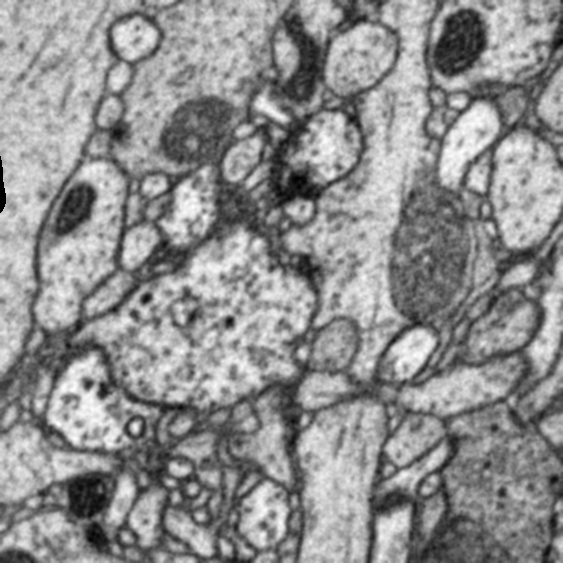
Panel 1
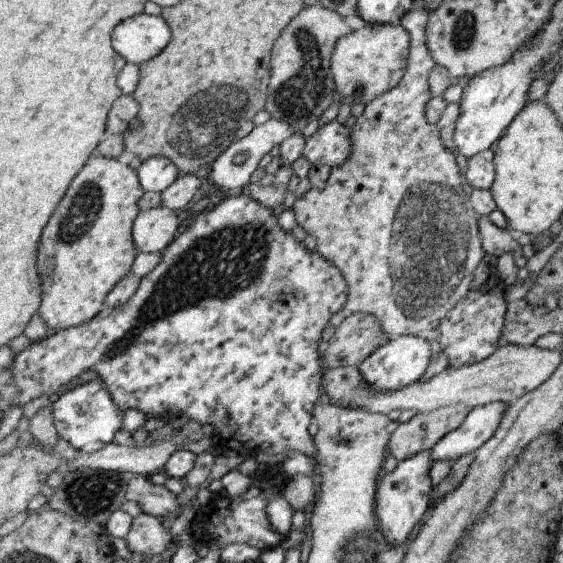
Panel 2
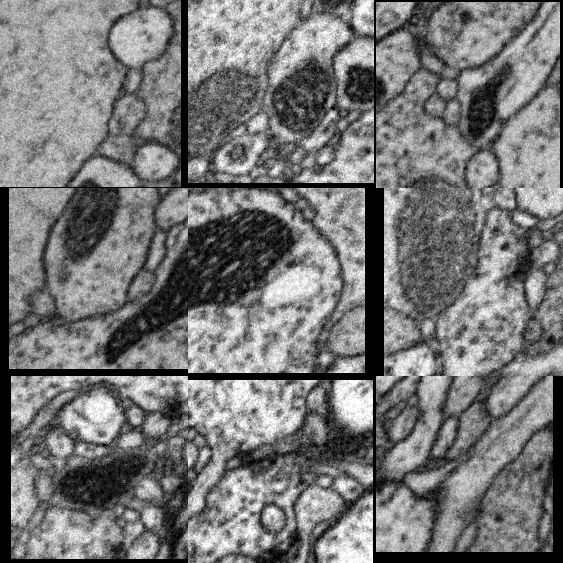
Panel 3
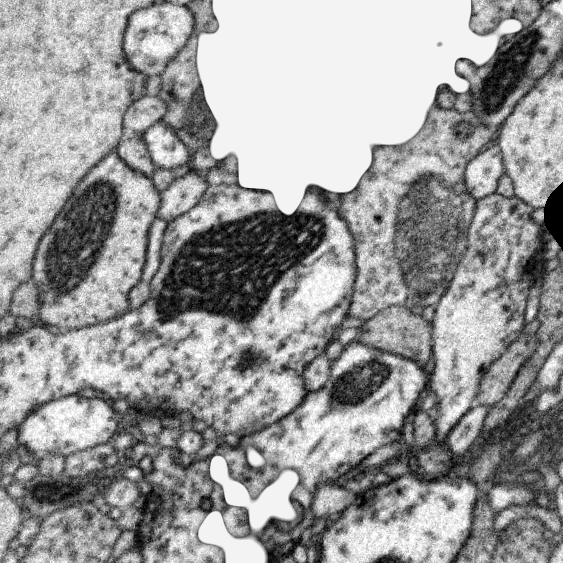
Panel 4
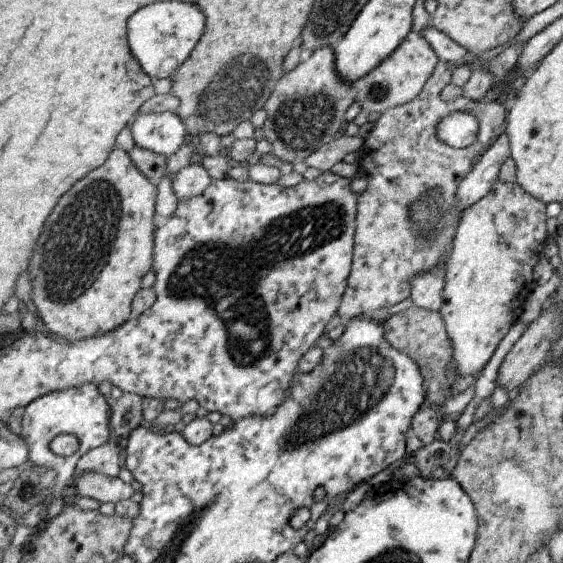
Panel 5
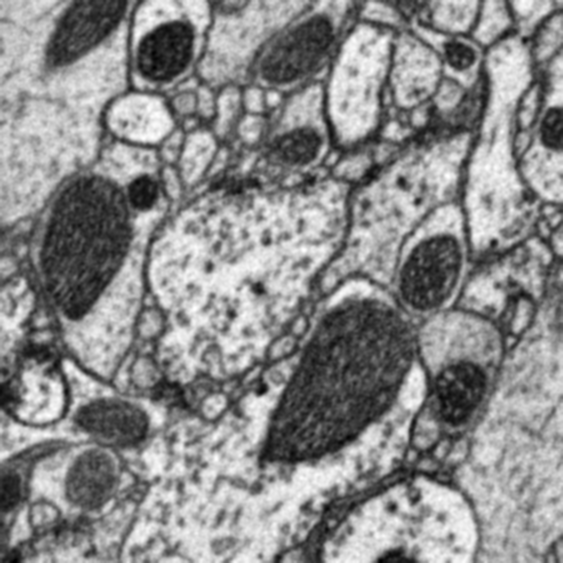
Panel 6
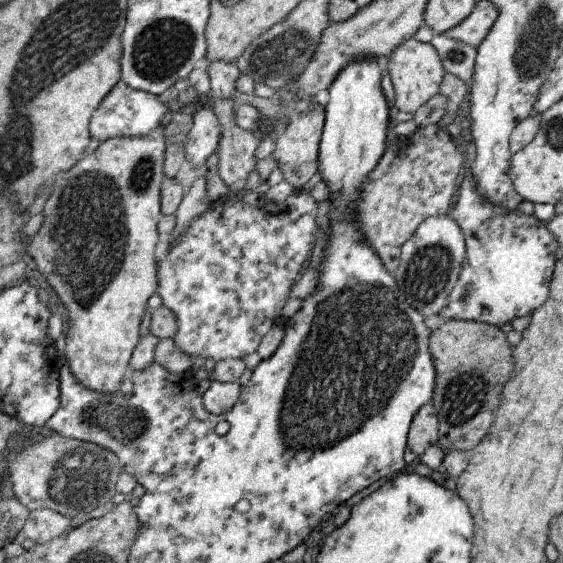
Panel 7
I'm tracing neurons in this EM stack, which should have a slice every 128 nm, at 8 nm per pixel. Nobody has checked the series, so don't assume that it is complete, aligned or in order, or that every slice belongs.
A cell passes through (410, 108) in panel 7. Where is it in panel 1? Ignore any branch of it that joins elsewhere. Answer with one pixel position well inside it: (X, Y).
(362, 56)

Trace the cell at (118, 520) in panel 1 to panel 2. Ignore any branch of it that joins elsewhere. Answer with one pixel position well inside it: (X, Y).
(159, 501)

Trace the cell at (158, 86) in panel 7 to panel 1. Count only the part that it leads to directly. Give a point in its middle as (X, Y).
(136, 38)

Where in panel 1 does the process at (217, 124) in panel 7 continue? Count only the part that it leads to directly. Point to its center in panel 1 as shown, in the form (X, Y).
(142, 240)

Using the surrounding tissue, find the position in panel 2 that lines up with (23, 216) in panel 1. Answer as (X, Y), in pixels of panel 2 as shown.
(23, 216)

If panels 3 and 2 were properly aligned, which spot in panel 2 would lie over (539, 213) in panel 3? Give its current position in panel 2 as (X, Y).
(531, 213)

